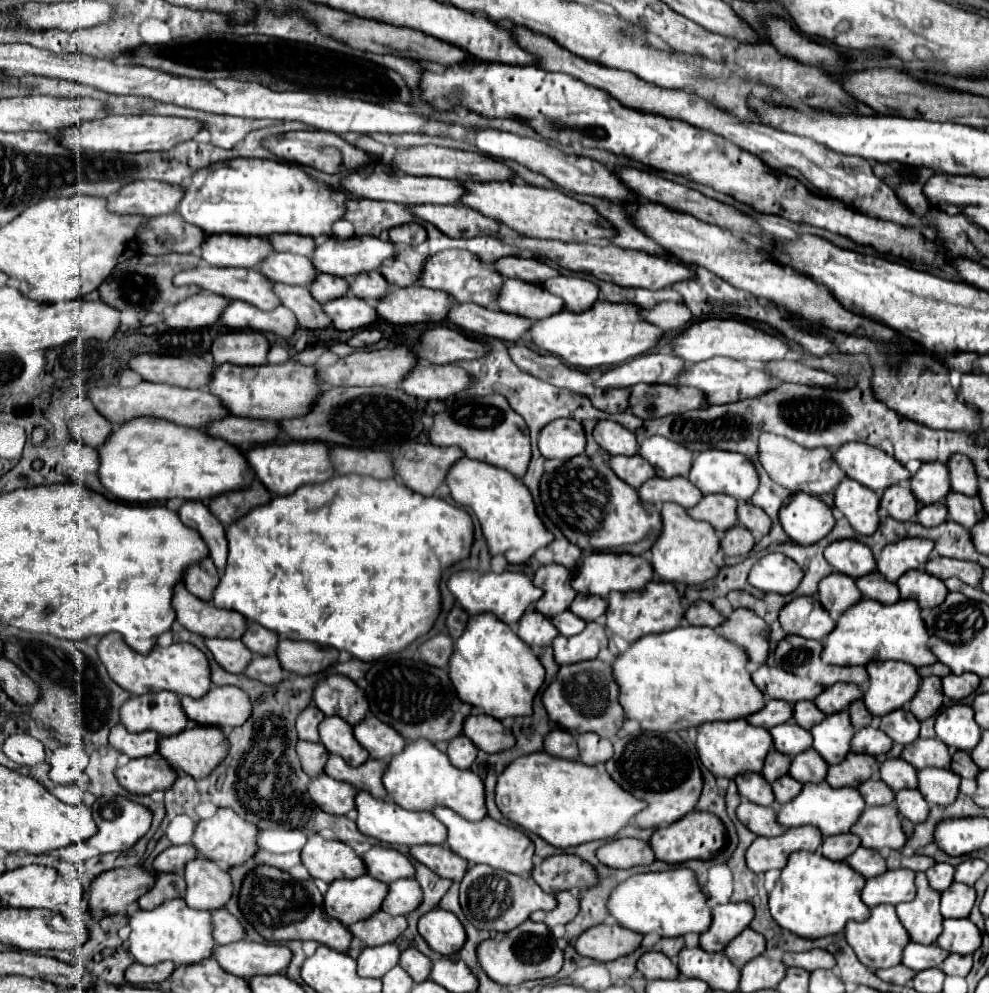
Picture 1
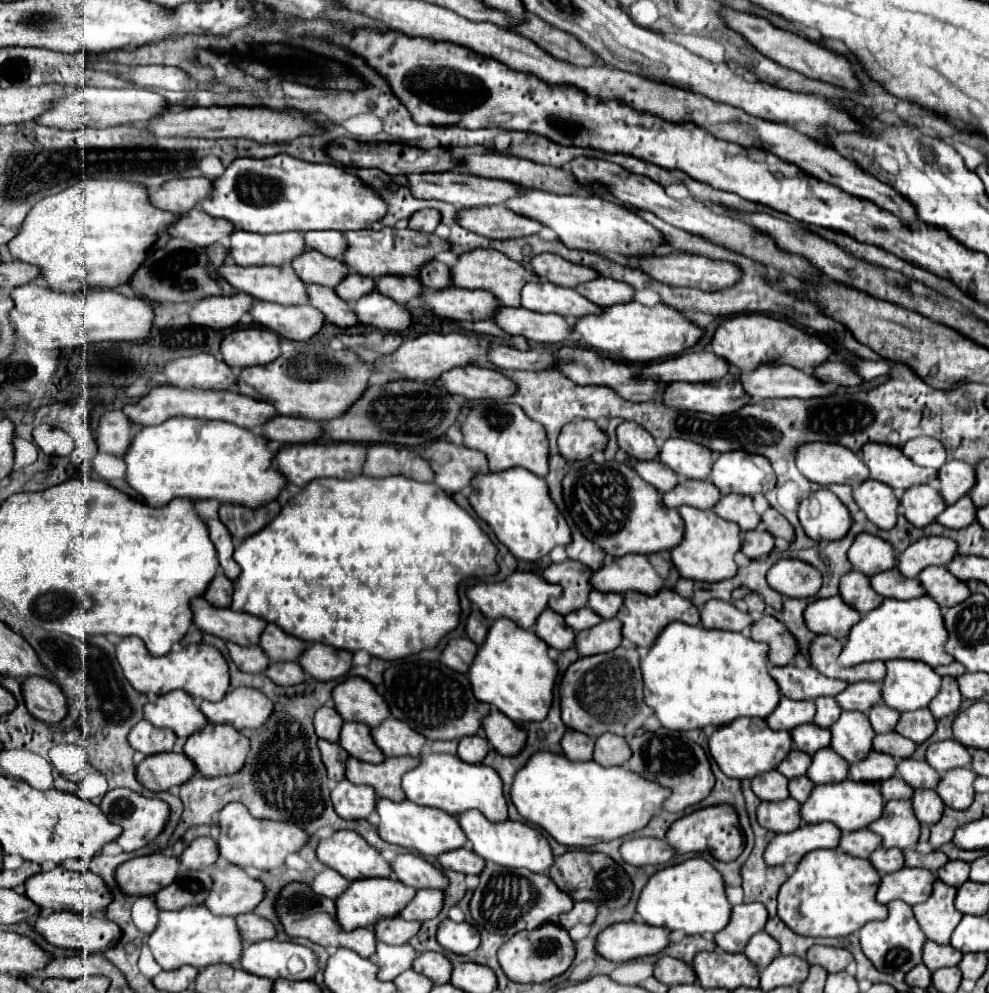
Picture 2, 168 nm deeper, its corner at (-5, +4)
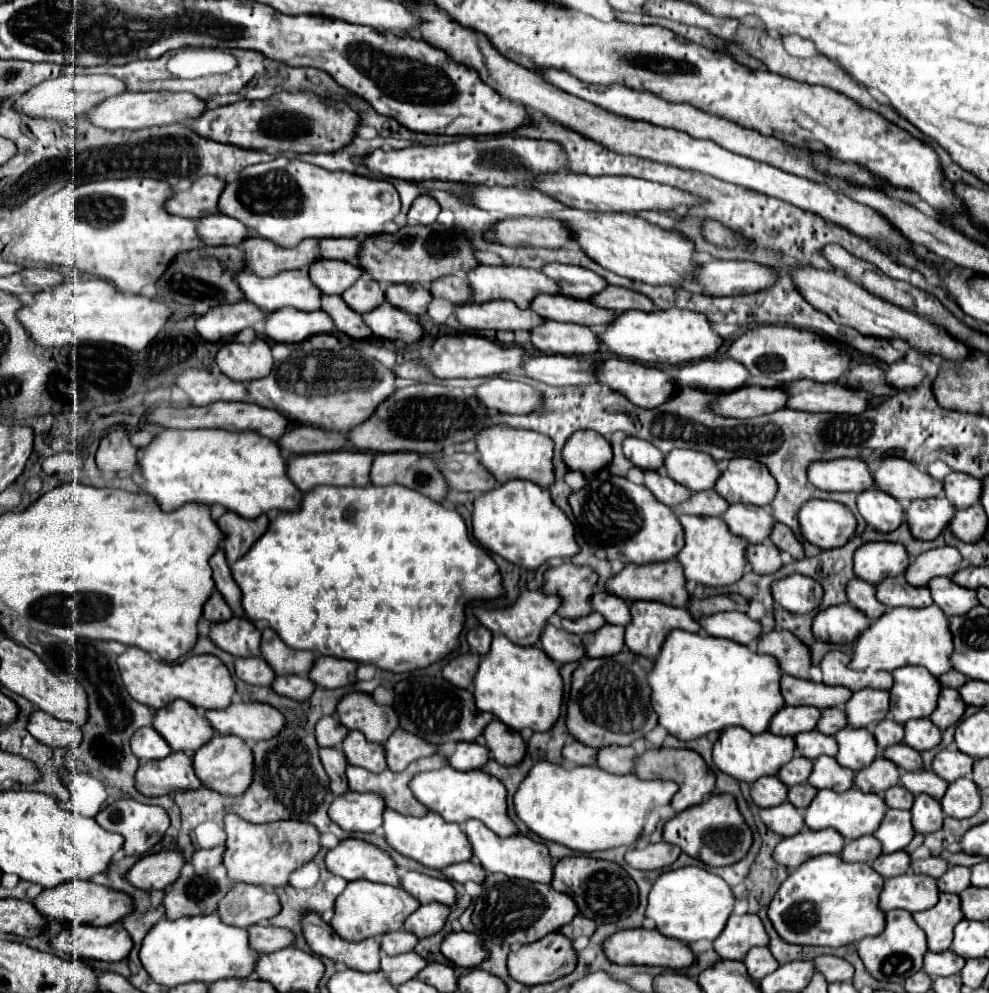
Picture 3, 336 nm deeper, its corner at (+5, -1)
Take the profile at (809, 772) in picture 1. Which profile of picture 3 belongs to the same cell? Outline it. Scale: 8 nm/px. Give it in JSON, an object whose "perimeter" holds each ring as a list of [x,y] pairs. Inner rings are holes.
{"perimeter":[[[821,755],[815,765],[813,773],[809,777],[809,783],[817,789],[831,789],[831,791],[847,791],[853,787],[855,773],[851,769],[841,767],[833,757]]]}

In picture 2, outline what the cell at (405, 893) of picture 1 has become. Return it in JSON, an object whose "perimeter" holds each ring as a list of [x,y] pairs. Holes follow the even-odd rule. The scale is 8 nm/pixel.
{"perimeter":[[[423,888],[417,890],[413,900],[407,902],[407,906],[401,910],[401,918],[405,920],[419,920],[425,922],[429,918],[435,918],[443,906],[443,892],[435,888]]]}

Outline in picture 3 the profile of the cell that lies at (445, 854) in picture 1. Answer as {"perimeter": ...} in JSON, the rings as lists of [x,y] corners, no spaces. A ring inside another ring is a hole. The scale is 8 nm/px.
{"perimeter":[[[463,861],[463,863],[455,863],[449,865],[447,869],[443,869],[445,877],[449,881],[457,881],[457,883],[467,883],[467,881],[475,881],[475,883],[483,883],[487,873],[479,863],[473,861]]]}

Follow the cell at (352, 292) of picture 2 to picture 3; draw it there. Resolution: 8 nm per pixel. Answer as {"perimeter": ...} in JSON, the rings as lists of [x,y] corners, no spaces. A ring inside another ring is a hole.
{"perimeter":[[[363,275],[341,297],[353,311],[365,313],[365,311],[373,311],[373,307],[379,307],[381,303],[385,303],[383,293],[385,291],[381,289],[381,285],[375,279],[369,279],[367,275]]]}

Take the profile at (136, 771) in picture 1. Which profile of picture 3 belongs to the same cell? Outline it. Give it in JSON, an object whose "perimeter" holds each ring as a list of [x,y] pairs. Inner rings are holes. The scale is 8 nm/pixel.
{"perimeter":[[[183,751],[171,753],[165,759],[141,763],[135,779],[137,791],[147,797],[159,797],[183,789],[201,787],[201,781],[193,771],[191,755]]]}

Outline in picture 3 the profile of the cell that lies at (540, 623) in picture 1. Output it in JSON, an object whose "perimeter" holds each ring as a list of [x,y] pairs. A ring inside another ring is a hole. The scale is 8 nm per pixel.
{"perimeter":[[[553,625],[545,627],[545,631],[541,635],[541,647],[559,665],[581,661],[585,657],[585,647],[581,643],[581,637],[561,631]]]}

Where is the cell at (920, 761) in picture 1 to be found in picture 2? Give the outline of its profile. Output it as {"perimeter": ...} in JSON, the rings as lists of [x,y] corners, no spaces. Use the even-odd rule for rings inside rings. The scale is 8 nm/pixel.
{"perimeter":[[[943,740],[943,742],[935,742],[927,748],[925,758],[929,762],[931,768],[935,768],[939,774],[953,770],[953,768],[963,768],[971,764],[971,754],[969,750],[959,744],[957,740]]]}

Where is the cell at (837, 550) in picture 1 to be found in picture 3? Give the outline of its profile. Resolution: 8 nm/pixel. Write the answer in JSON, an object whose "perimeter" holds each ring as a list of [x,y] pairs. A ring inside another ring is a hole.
{"perimeter":[[[865,543],[863,547],[859,547],[859,551],[855,553],[855,575],[871,585],[881,583],[887,577],[897,577],[905,571],[905,567],[909,567],[909,553],[905,549],[905,545],[901,543]]]}

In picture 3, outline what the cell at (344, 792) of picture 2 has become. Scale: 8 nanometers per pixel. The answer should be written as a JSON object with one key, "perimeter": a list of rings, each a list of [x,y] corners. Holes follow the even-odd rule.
{"perimeter":[[[347,791],[329,807],[329,817],[345,831],[373,833],[383,823],[385,801],[377,793],[353,793]]]}

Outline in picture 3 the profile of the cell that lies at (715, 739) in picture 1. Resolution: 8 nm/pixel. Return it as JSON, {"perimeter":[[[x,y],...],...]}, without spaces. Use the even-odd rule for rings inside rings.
{"perimeter":[[[729,727],[721,731],[721,737],[713,747],[713,761],[723,773],[735,777],[737,781],[755,783],[763,775],[777,775],[777,771],[793,759],[793,753],[795,753],[793,737],[779,737],[769,731],[753,735],[747,729]]]}

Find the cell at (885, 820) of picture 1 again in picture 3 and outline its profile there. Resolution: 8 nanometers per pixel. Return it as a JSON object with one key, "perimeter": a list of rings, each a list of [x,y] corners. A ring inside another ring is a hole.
{"perimeter":[[[887,809],[883,823],[873,835],[883,843],[883,853],[895,853],[905,849],[915,835],[911,825],[911,813],[899,809]]]}

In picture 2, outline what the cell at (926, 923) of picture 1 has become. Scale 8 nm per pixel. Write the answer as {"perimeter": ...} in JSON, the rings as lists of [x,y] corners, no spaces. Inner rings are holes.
{"perimeter":[[[935,880],[929,900],[913,906],[913,914],[927,940],[933,940],[937,944],[949,944],[951,932],[963,916],[953,906],[955,894],[957,890],[953,886]]]}

